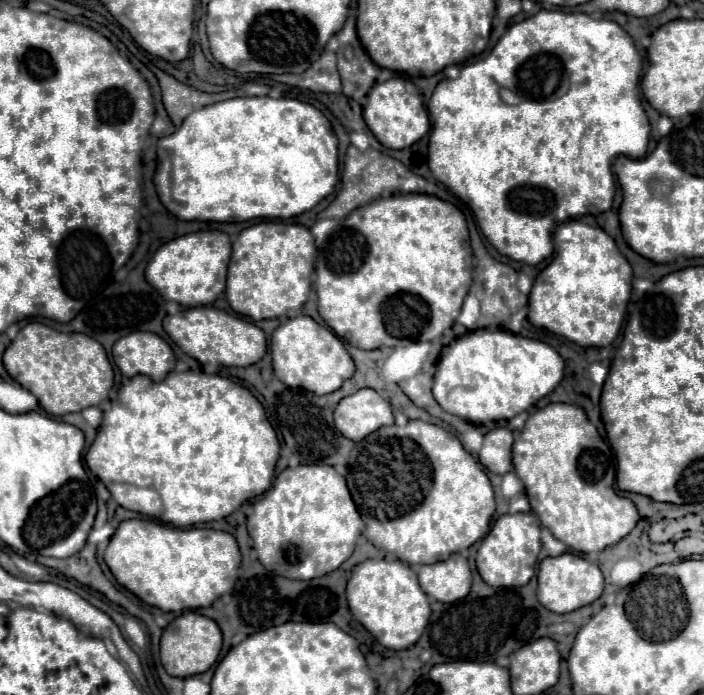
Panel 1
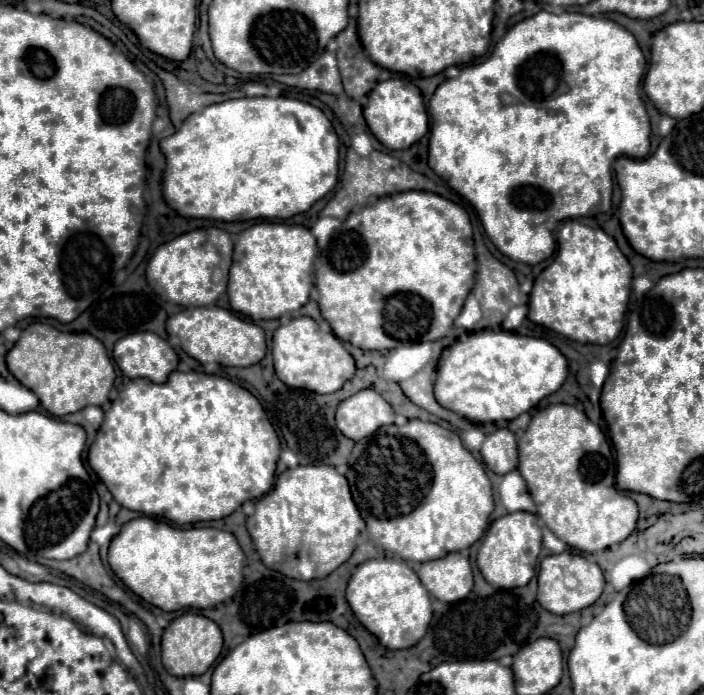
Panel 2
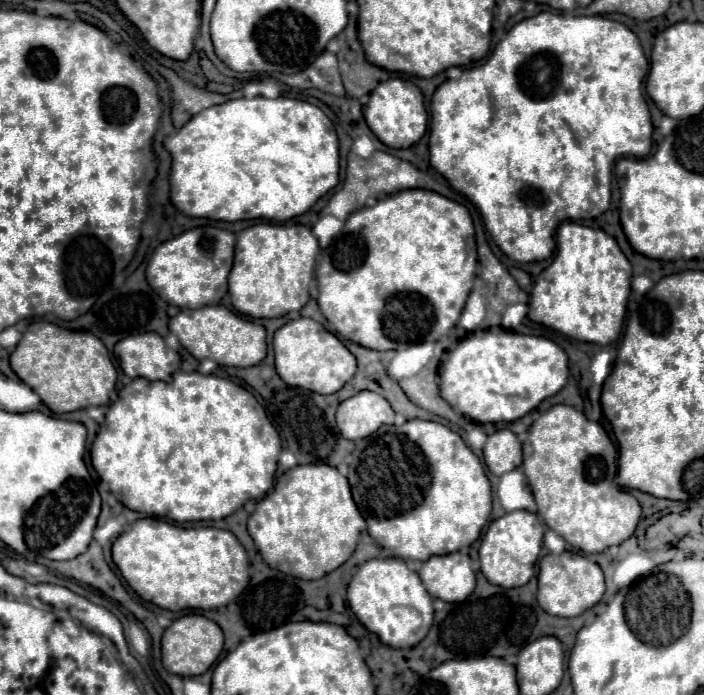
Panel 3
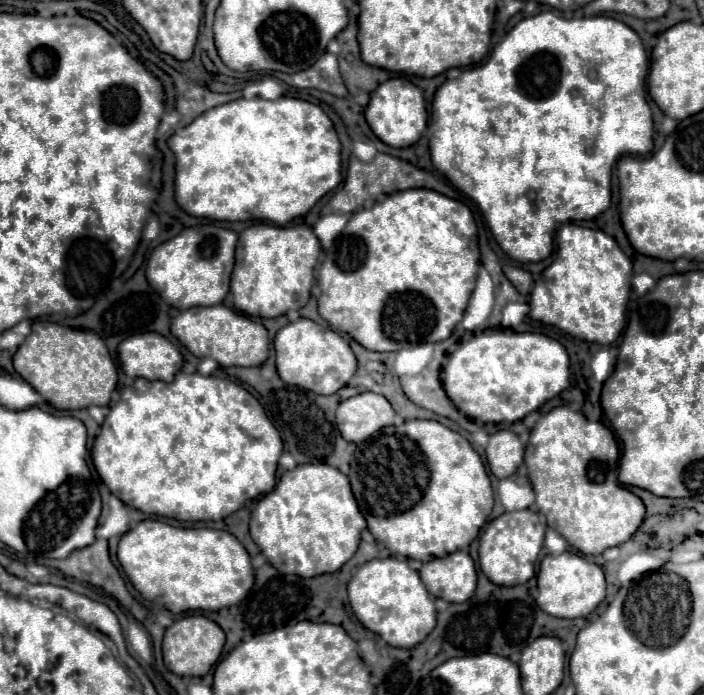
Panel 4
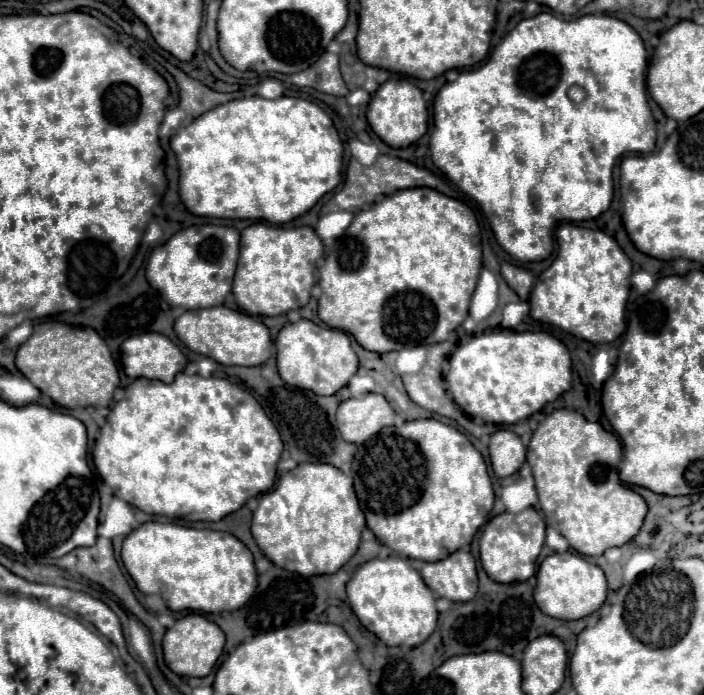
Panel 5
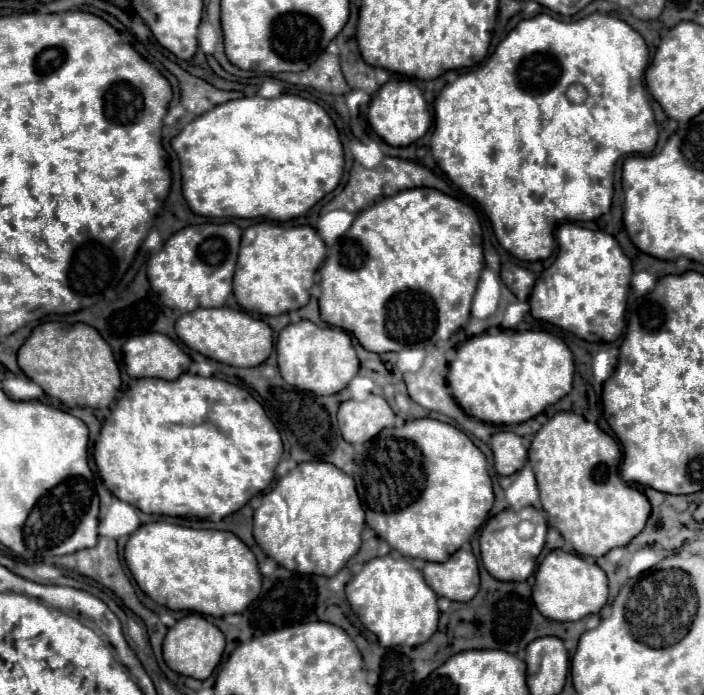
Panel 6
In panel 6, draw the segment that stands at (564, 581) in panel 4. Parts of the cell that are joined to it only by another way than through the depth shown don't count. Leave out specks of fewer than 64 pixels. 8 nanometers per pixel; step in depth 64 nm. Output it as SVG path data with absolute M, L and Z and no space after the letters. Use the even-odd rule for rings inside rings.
M552 550L540 562L536 574L538 580L532 590L532 600L536 608L550 620L558 620L558 622L580 620L588 614L600 612L608 600L608 582L604 570L594 562L586 562L578 554Z

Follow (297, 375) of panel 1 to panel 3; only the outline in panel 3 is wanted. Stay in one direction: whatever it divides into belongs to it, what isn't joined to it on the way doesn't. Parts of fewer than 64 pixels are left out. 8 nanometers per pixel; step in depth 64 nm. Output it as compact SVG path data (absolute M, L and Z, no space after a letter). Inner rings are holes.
M298 318L274 334L274 358L276 372L288 384L302 390L312 390L316 394L338 392L356 372L356 358L352 352L328 330L324 330L312 318Z

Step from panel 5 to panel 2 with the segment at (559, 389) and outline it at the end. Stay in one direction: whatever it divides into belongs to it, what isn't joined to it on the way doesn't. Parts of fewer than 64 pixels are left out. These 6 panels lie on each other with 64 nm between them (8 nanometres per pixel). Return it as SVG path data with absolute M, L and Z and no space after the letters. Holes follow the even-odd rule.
M478 330L464 334L446 348L438 362L434 396L444 408L474 424L514 420L532 410L542 398L554 394L566 374L566 358L550 342L506 330Z

